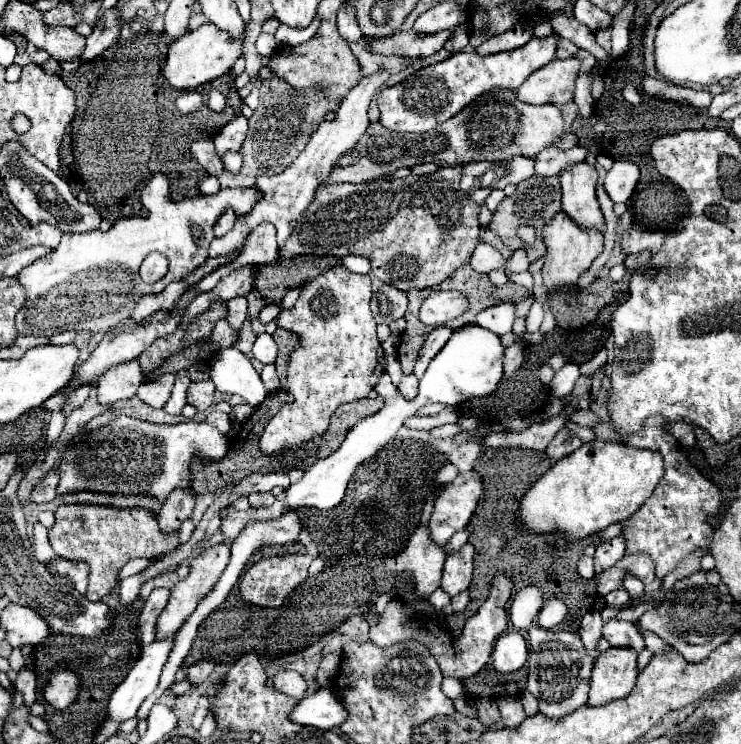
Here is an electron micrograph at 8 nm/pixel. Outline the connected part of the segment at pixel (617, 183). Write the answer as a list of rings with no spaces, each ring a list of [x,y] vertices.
[[[616,159],[604,179],[604,189],[614,203],[628,203],[638,183],[638,177],[640,177],[640,169],[636,163]]]

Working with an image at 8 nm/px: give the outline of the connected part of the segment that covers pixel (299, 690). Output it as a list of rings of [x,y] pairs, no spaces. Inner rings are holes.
[[[278,671],[272,681],[278,691],[286,693],[288,697],[292,697],[296,701],[300,701],[308,693],[308,685],[306,685],[304,677],[296,671]]]

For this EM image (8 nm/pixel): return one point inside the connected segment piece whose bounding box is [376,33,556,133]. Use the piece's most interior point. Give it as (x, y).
(431, 95)

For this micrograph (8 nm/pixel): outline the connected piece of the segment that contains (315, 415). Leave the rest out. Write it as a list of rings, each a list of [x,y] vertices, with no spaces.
[[[334,269],[334,273],[326,273],[304,283],[296,305],[290,311],[280,311],[280,315],[276,317],[278,327],[284,327],[300,335],[300,345],[290,355],[288,379],[286,379],[286,391],[294,395],[294,401],[290,405],[284,405],[266,425],[260,437],[260,453],[274,455],[282,449],[302,445],[322,435],[328,429],[332,411],[340,403],[368,397],[368,393],[376,387],[378,379],[386,371],[386,361],[382,345],[376,337],[376,321],[370,313],[370,299],[372,299],[370,275],[356,275],[348,269]]]

